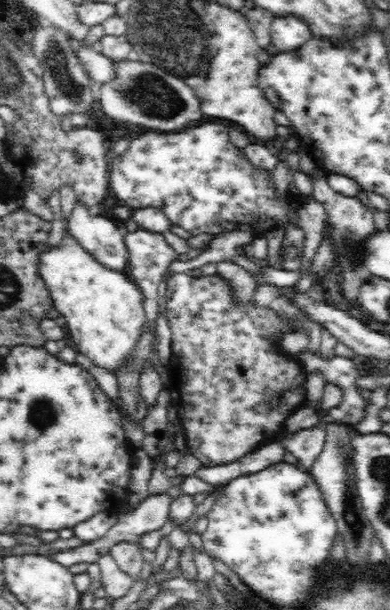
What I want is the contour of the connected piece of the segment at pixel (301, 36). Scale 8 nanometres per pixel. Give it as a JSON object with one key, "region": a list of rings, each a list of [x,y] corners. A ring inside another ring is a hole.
{"region":[[[275,17],[270,25],[270,36],[273,45],[280,51],[288,52],[307,43],[313,35],[305,29],[305,23],[297,21],[297,17]]]}

